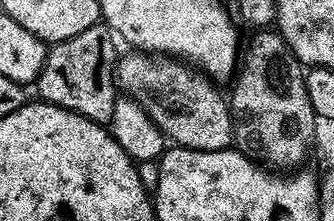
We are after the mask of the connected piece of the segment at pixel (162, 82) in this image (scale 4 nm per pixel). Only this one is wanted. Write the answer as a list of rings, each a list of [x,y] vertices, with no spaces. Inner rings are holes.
[[[137,50],[127,52],[117,61],[117,87],[127,97],[135,99],[169,141],[198,151],[222,151],[233,145],[229,103],[205,75],[169,55]]]

